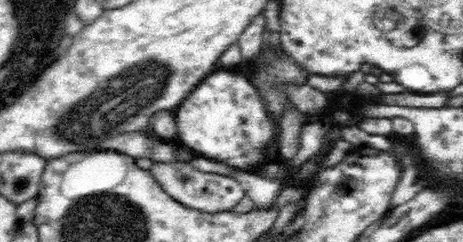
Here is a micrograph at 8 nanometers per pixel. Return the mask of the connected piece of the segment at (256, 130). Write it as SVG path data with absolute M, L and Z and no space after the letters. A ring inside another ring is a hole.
M218 67L196 86L175 109L178 141L194 147L206 159L218 161L234 172L246 172L267 164L272 125L266 117L266 104L242 70ZM260 149L260 151L254 151Z

